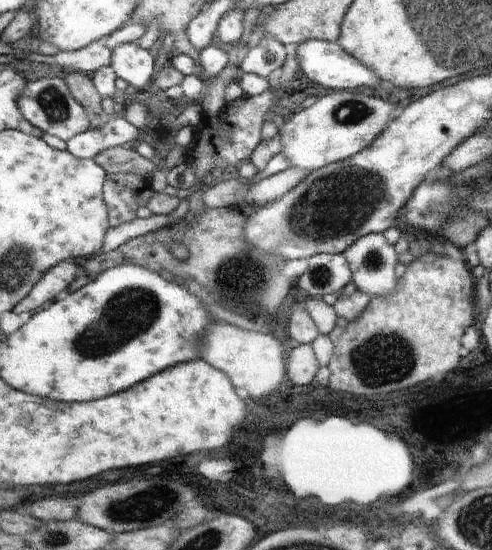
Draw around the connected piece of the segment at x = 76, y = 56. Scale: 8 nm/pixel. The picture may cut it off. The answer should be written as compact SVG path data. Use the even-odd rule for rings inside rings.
M104 38L88 44L80 51L60 51L53 57L65 71L80 71L88 76L111 64L111 50L105 45Z

